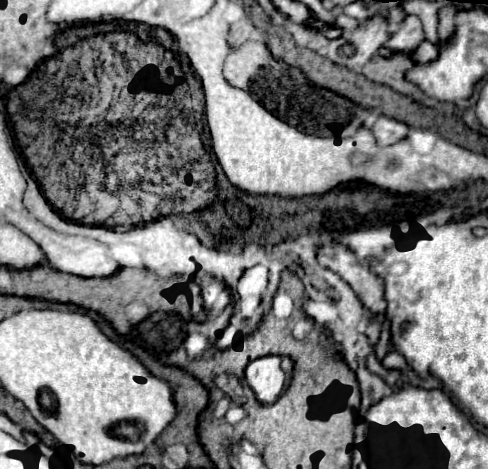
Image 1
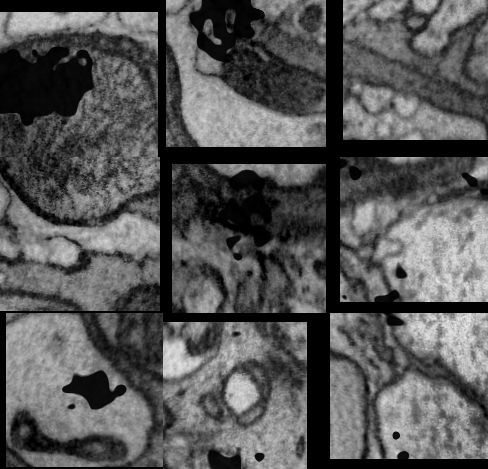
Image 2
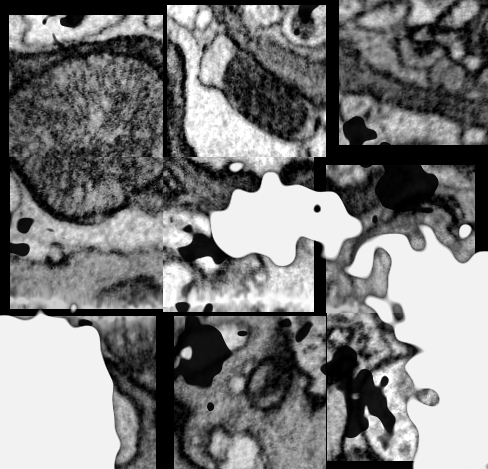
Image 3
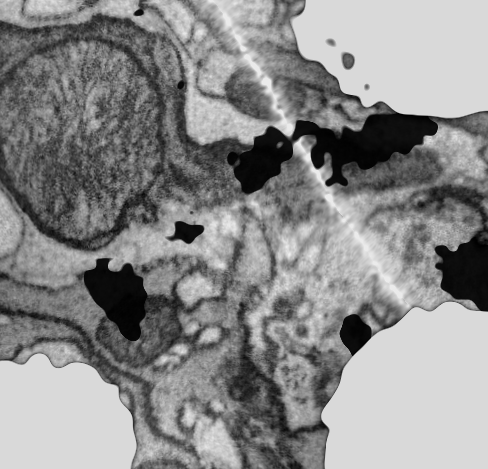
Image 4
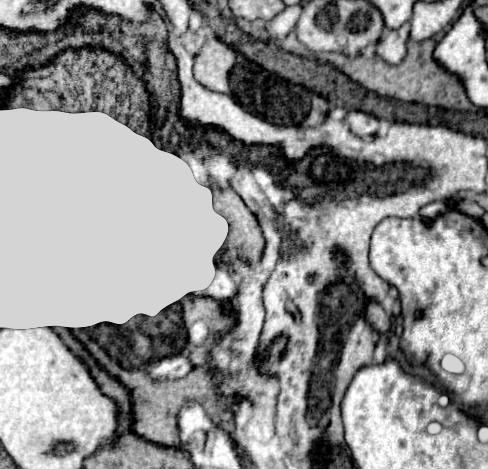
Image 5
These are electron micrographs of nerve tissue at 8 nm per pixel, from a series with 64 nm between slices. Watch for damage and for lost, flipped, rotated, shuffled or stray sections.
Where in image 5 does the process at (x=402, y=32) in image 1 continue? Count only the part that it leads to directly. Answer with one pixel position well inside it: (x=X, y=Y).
(x=392, y=47)

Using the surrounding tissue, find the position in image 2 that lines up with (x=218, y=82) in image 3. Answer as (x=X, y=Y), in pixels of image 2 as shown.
(x=217, y=71)

